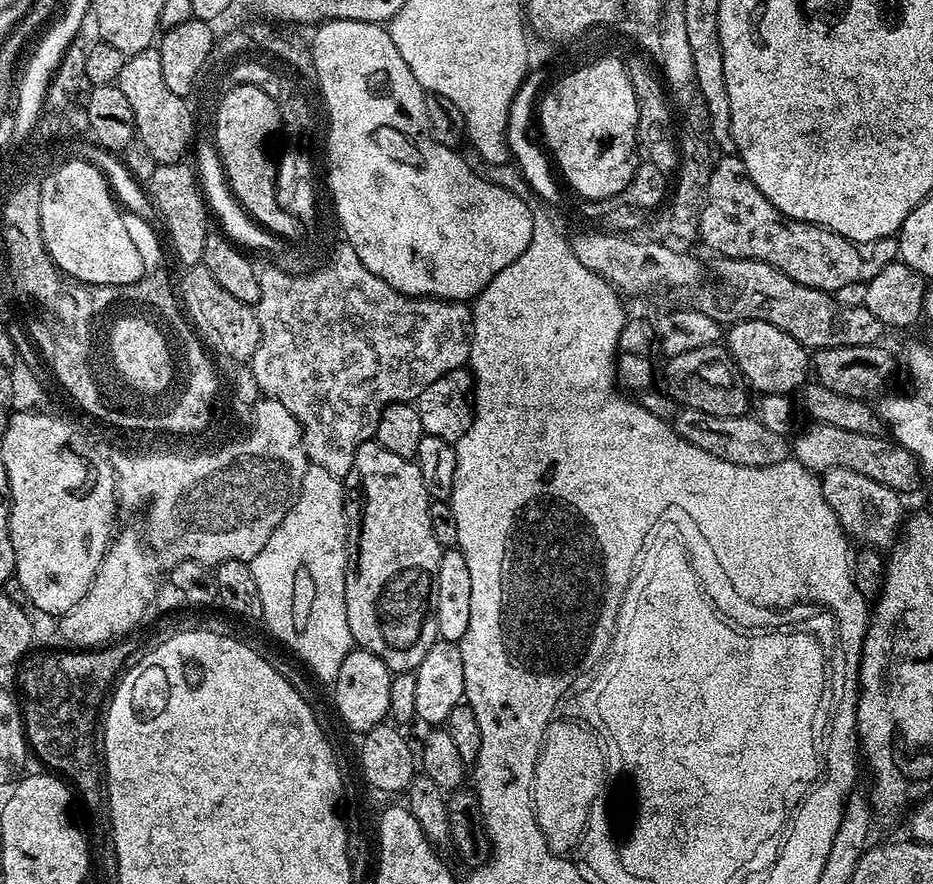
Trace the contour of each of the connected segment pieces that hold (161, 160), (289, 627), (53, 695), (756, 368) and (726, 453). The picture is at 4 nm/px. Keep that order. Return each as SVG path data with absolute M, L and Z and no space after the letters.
M153 46L127 57L122 66L118 87L122 90L122 94L126 94L126 102L130 102L130 110L134 110L139 143L144 143L144 148L153 156L153 161L156 164L175 164L183 161L184 151L187 148L189 151L194 140L192 112L188 109L189 101L183 96L174 94L174 90L166 86L166 78L162 78L159 47Z
M310 466L291 510L250 562L261 598L263 622L268 623L269 630L316 680L328 685L338 678L342 658L354 647L350 622L346 622L348 519L344 513L345 499L341 477Z
M124 638L95 650L40 650L34 654L37 656L29 655L23 661L24 669L20 672L22 719L31 751L48 767L45 769L63 777L78 796L80 791L85 806L96 818L106 812L106 773L98 743L98 721L120 677L137 655L128 640Z
M738 320L731 325L732 329L727 329L726 347L732 361L738 366L740 373L744 375L744 379L748 381L753 389L757 388L760 394L782 394L787 396L795 393L804 387L810 376L810 352L809 349L803 348L797 340L790 338L790 334L786 334L782 330L778 330L778 326L770 326L770 322L758 322L757 320Z
M681 407L674 421L676 433L686 442L706 450L706 454L714 454L726 462L734 462L738 466L765 468L781 464L789 459L790 444L785 437L774 434L774 430L766 430L766 426L758 418L747 416L715 416L702 410Z

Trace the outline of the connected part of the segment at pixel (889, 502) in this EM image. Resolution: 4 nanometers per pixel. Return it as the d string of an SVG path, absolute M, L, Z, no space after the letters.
M834 467L823 473L820 489L827 504L838 517L839 524L844 528L845 535L855 543L857 540L857 545L877 550L888 550L895 545L906 516L903 497L898 492L858 474L857 471L846 470L845 467Z

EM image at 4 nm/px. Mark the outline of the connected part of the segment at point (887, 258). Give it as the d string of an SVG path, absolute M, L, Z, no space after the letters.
M724 154L715 161L699 215L699 239L728 260L761 260L802 286L835 294L850 282L867 284L886 266L897 263L899 239L887 236L859 244L819 224L783 216L750 178L739 155Z

